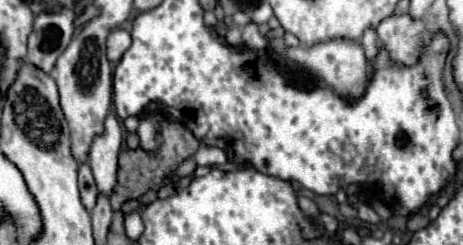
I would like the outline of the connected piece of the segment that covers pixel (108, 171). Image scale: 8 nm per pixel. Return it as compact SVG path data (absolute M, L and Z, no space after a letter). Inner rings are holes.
M109 113L103 121L103 133L93 139L89 147L89 165L93 177L97 181L97 189L105 195L111 193L115 187L115 173L117 173L117 155L121 149L121 125L113 113Z

